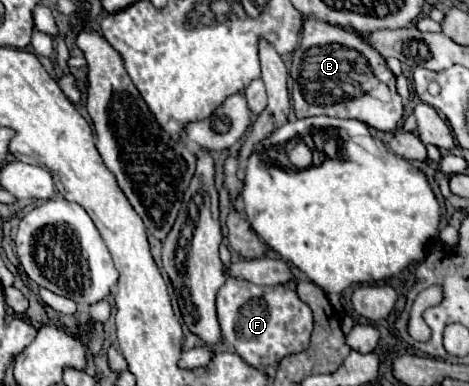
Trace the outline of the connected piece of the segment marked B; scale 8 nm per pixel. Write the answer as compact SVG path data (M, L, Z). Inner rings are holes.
M306 19L302 41L292 57L290 75L294 79L292 99L296 117L344 117L358 119L380 131L394 131L404 115L402 99L396 93L396 77L388 71L384 57L358 33L334 27L324 21ZM374 85L388 85L390 101L372 95Z

